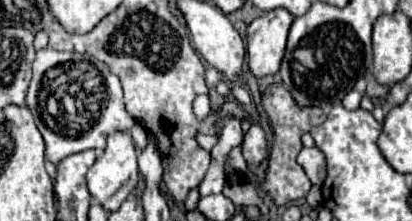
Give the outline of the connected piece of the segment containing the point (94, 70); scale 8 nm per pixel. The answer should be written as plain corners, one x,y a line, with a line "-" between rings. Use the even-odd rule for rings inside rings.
42,48
36,52
36,60
32,64
34,74
30,80
30,88
26,94
26,106
30,108
34,122
44,138
46,144
46,158
52,164
58,164
62,158
70,156
70,154
78,154
84,150
104,150
106,146
106,138
110,134
114,134
114,130
122,130
128,132
136,120
126,112
124,102
122,102
122,86
118,76
110,74
108,66
88,54
72,54
72,52
56,52
52,48
-
66,62
76,62
78,64
78,82
80,82
80,92
74,96
76,102
76,116
62,116
62,114
50,114
48,110
48,90
50,84
46,80
46,72
62,66

